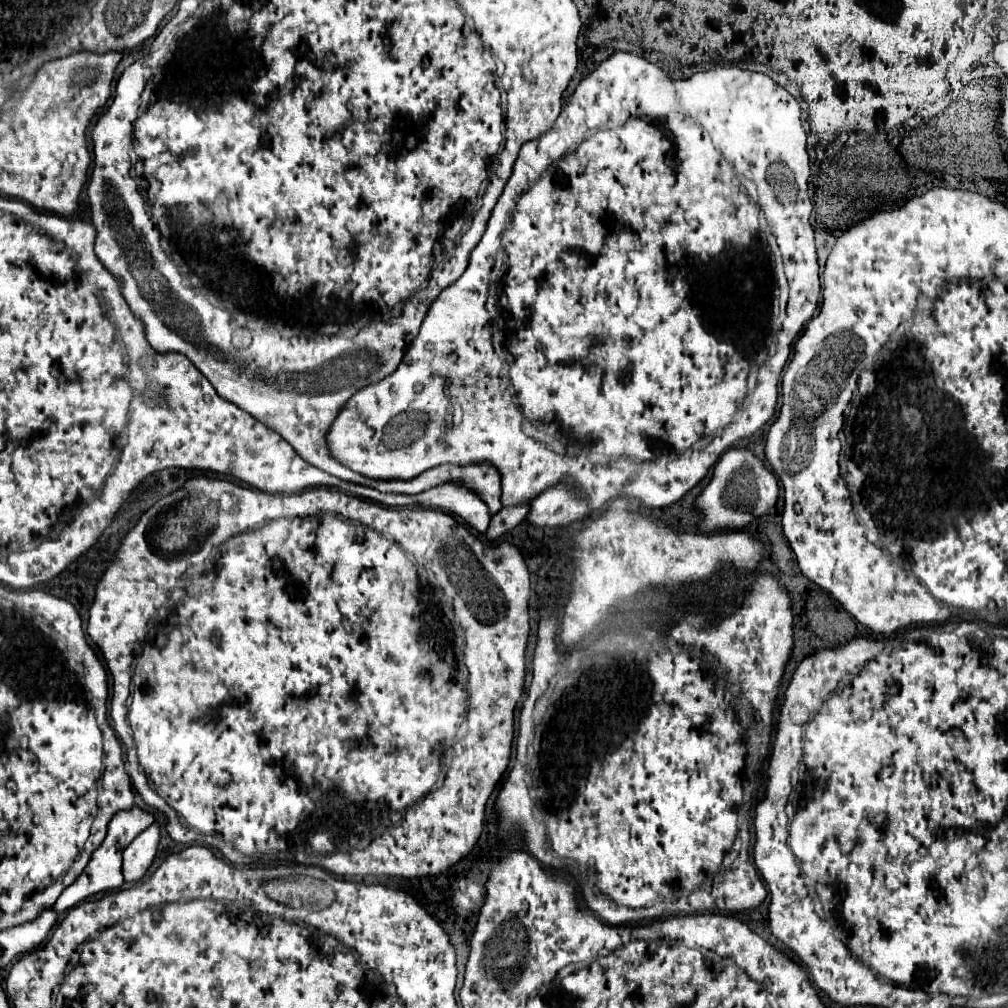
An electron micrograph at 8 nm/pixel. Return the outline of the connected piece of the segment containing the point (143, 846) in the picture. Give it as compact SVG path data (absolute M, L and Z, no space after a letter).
M151 824L145 832L141 832L123 852L123 876L125 882L139 882L149 870L159 844L159 826Z

